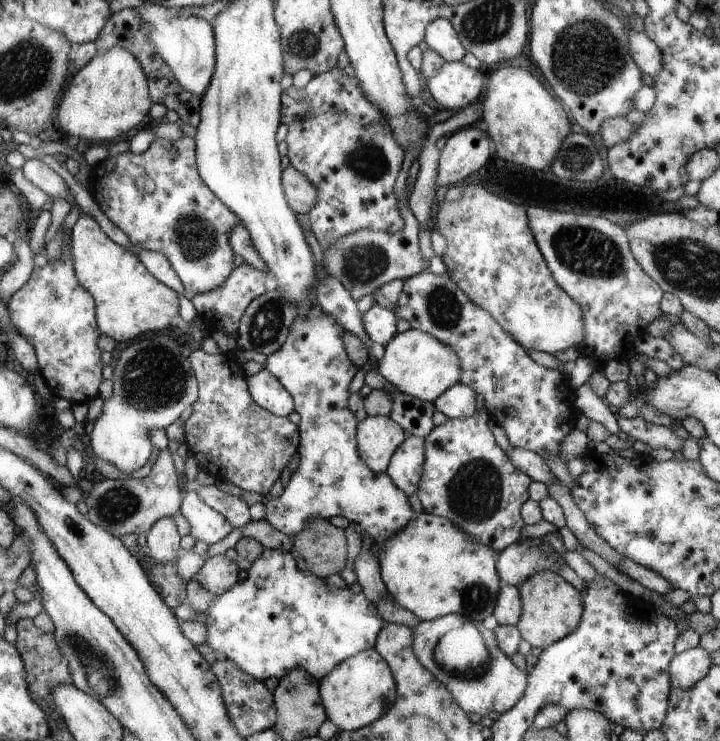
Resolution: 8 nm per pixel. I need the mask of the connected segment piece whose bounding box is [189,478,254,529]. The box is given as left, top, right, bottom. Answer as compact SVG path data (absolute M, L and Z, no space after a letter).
M205 478L196 479L189 483L189 489L202 498L202 501L232 524L235 528L244 527L244 524L252 522L249 507L240 497L231 496L223 492L212 481Z

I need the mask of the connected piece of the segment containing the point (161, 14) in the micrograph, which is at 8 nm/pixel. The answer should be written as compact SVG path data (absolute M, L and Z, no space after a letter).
M143 2L143 6L138 6L138 12L142 14L144 26L150 30L150 40L156 46L154 50L160 54L160 58L166 62L166 66L174 72L174 78L180 82L183 90L202 98L204 92L210 87L211 80L215 73L215 34L212 22L198 18L197 16L182 16L180 8L163 8L156 4Z

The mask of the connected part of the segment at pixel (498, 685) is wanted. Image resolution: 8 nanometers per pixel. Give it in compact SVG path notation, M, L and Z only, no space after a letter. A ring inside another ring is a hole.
M460 614L447 615L432 621L421 621L417 626L412 627L412 644L417 657L420 652L420 660L424 660L424 668L440 684L444 684L444 688L447 688L460 708L468 713L476 713L486 720L491 712L502 715L511 711L526 695L528 687L526 670L519 669L499 648L495 630L486 628L482 621L470 621ZM430 656L434 658L436 666L430 666Z

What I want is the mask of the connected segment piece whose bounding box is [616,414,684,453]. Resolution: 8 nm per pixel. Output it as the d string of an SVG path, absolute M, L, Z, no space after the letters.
M617 414L616 417L620 430L622 430L622 436L628 440L641 441L652 449L665 448L672 450L673 453L682 451L684 440L676 436L675 430L646 422L640 414L631 420L620 414Z

